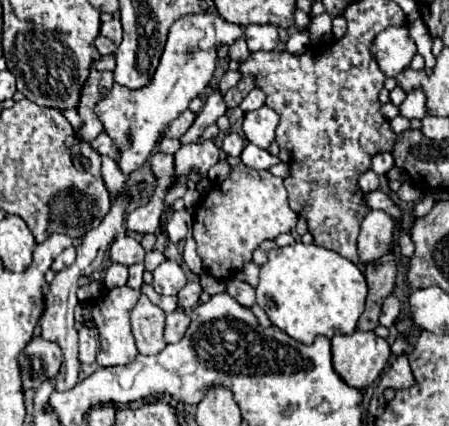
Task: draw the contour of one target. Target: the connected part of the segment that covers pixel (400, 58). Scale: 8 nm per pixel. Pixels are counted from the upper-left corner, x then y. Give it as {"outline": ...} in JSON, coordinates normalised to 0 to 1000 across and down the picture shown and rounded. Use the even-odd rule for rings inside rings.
{"outline":[[[871,61],[840,80],[826,108],[826,124],[840,136],[849,169],[862,183],[875,183],[915,150],[920,131],[929,127],[929,113],[924,99],[911,94],[911,70],[902,61]]]}

